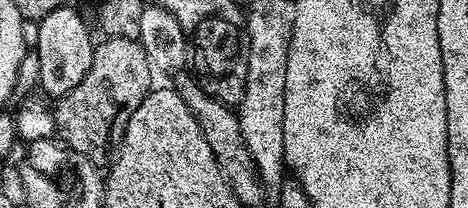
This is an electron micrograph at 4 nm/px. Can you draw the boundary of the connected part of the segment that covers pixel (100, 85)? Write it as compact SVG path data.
M105 37L93 46L91 67L79 84L71 87L52 106L53 127L60 144L70 154L78 153L88 161L99 163L99 155L110 156L125 124L150 90L154 88L154 70L136 37Z

